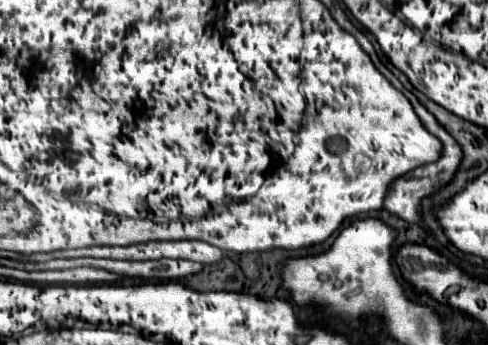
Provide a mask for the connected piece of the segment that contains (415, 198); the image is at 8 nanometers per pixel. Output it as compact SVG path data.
M433 133L441 143L443 143L443 149L441 149L441 157L433 163L427 163L427 165L421 165L417 169L413 169L411 173L407 173L405 177L397 177L389 189L387 189L387 195L385 195L385 211L389 211L391 215L407 221L407 223L419 223L419 203L423 197L435 193L439 189L439 185L445 185L451 181L453 173L457 171L457 161L461 161L461 149L457 149L457 143L453 139L449 139L447 133Z

